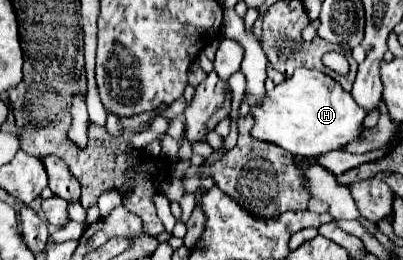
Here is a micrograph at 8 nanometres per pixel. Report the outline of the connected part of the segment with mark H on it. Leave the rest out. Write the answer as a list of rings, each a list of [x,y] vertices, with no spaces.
[[[296,69],[290,79],[284,79],[268,91],[264,103],[250,111],[256,119],[252,137],[276,143],[292,155],[318,157],[336,149],[344,149],[364,131],[366,111],[356,105],[352,95],[344,91],[330,75],[316,69]]]

